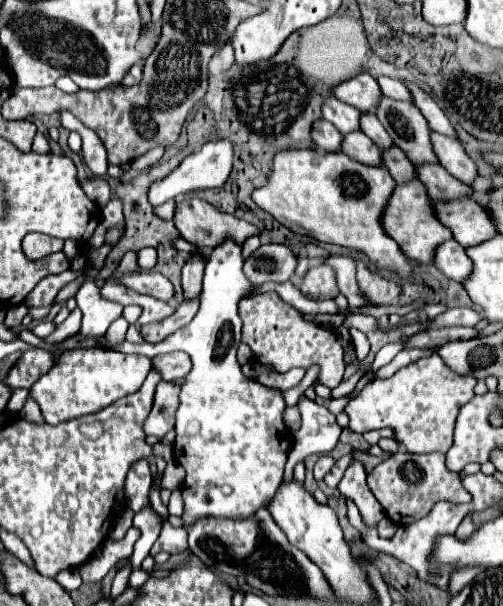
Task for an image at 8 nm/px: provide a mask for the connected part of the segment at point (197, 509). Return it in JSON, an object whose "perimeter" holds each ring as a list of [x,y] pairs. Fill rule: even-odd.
{"perimeter":[[[224,239],[220,245],[212,249],[212,255],[206,261],[206,271],[204,271],[204,287],[200,295],[200,309],[196,317],[180,331],[168,336],[164,341],[159,343],[128,343],[122,341],[118,345],[112,345],[106,337],[84,337],[82,333],[70,337],[68,341],[60,343],[46,343],[40,337],[34,335],[30,341],[32,347],[40,347],[44,351],[74,351],[78,349],[88,349],[88,347],[102,347],[102,349],[114,349],[120,353],[138,353],[145,355],[150,359],[155,356],[166,354],[171,351],[186,351],[194,363],[192,371],[186,375],[186,383],[182,385],[180,391],[180,409],[176,413],[176,441],[174,441],[174,455],[176,461],[186,469],[186,481],[182,487],[182,497],[186,505],[184,513],[184,527],[188,527],[192,521],[208,515],[218,515],[218,517],[238,517],[238,515],[252,515],[258,507],[266,507],[268,501],[272,501],[276,489],[282,483],[284,477],[284,465],[286,465],[286,455],[290,449],[290,435],[286,431],[286,425],[282,421],[282,413],[286,409],[282,393],[278,389],[268,389],[260,385],[258,381],[248,381],[240,365],[236,361],[236,349],[240,345],[240,329],[242,321],[238,315],[238,301],[248,295],[256,293],[276,292],[288,305],[302,313],[328,313],[328,315],[342,315],[350,313],[348,309],[342,311],[334,305],[334,301],[312,301],[306,299],[290,281],[288,283],[268,282],[261,286],[255,287],[244,277],[242,273],[242,245],[234,243],[232,239]]]}

